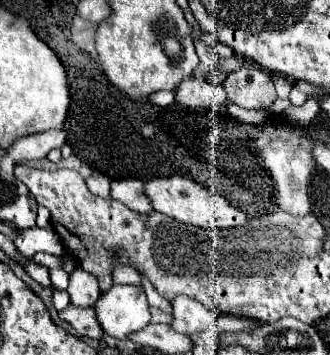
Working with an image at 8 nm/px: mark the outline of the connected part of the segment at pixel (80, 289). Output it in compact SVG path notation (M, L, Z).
M74 269L74 273L70 275L68 295L72 305L76 307L94 307L94 303L100 297L98 279L84 269Z

